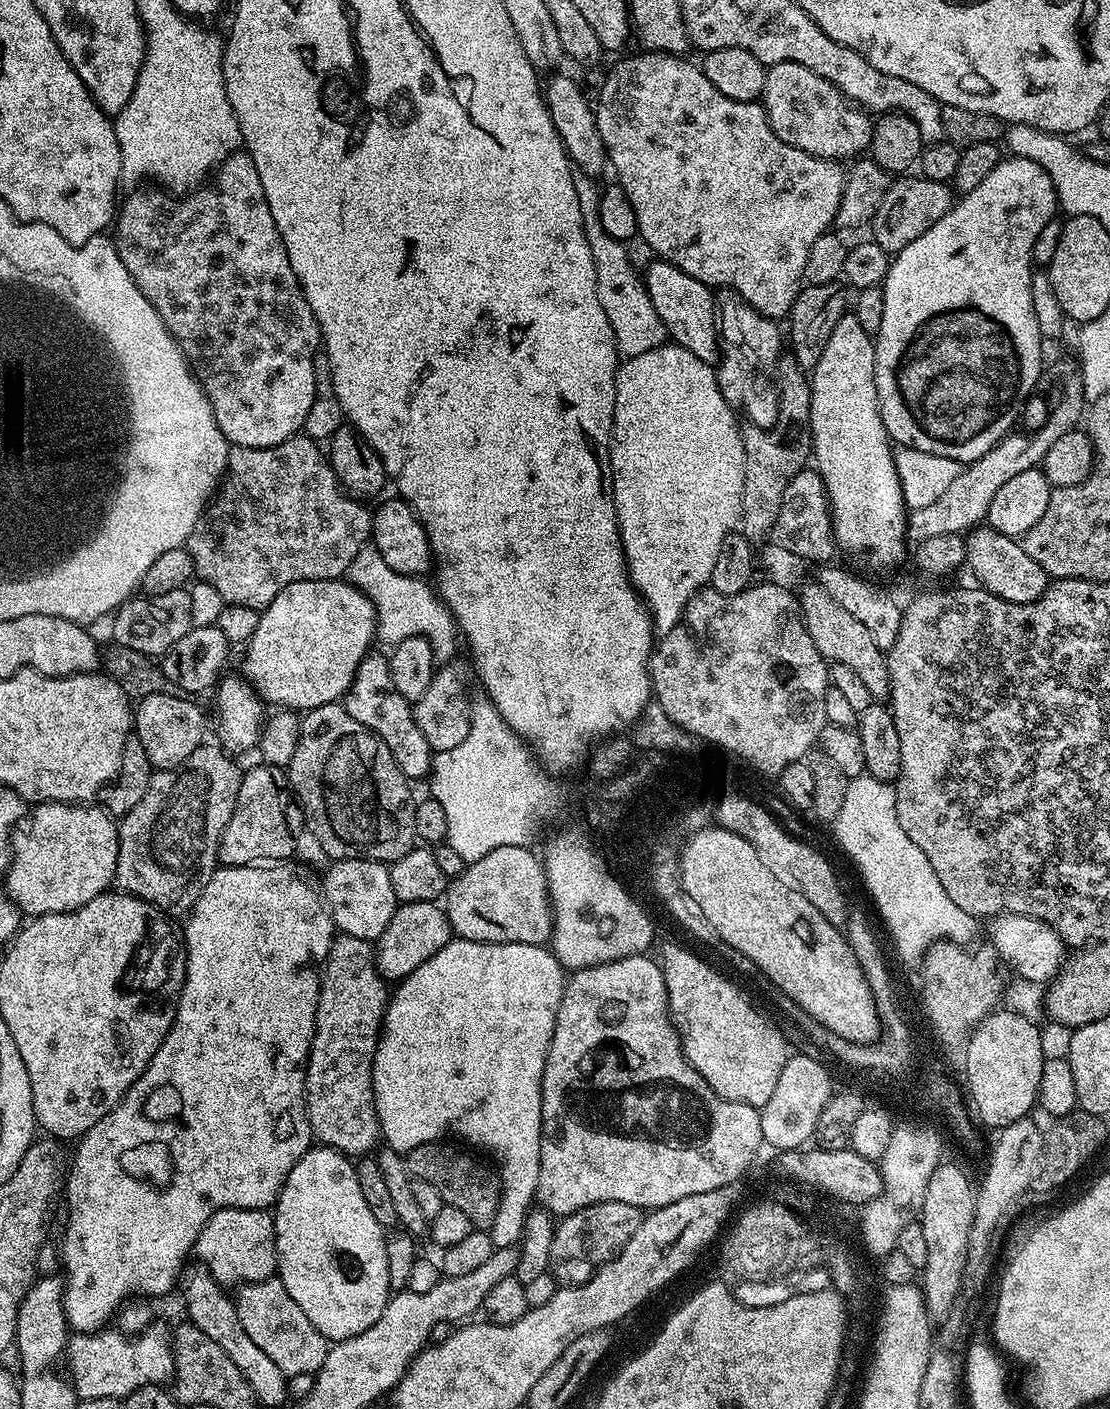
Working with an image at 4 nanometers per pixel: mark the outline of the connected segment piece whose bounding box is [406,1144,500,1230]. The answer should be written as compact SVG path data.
M420 1144L409 1147L406 1153L408 1173L413 1180L430 1182L446 1204L462 1210L466 1218L470 1218L473 1229L491 1229L494 1214L498 1214L500 1205L500 1178L484 1164L479 1164L472 1156L451 1148L448 1144Z

